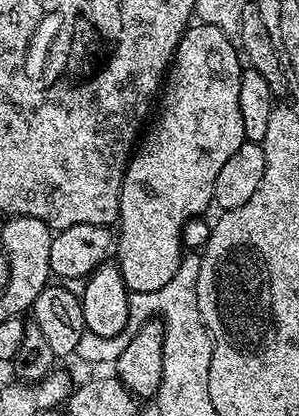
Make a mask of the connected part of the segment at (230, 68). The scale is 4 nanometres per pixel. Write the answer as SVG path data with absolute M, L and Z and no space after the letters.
M203 23L189 24L184 30L158 101L160 114L156 117L156 126L143 134L138 148L133 152L120 192L120 235L118 231L114 261L120 268L129 294L158 291L174 279L182 258L181 237L184 224L192 218L207 214L208 205L210 209L213 204L212 192L214 179L218 179L218 171L222 171L226 159L230 159L230 155L234 155L234 151L242 147L245 141L242 111L238 111L241 72L242 57L233 38L227 37L218 27Z

